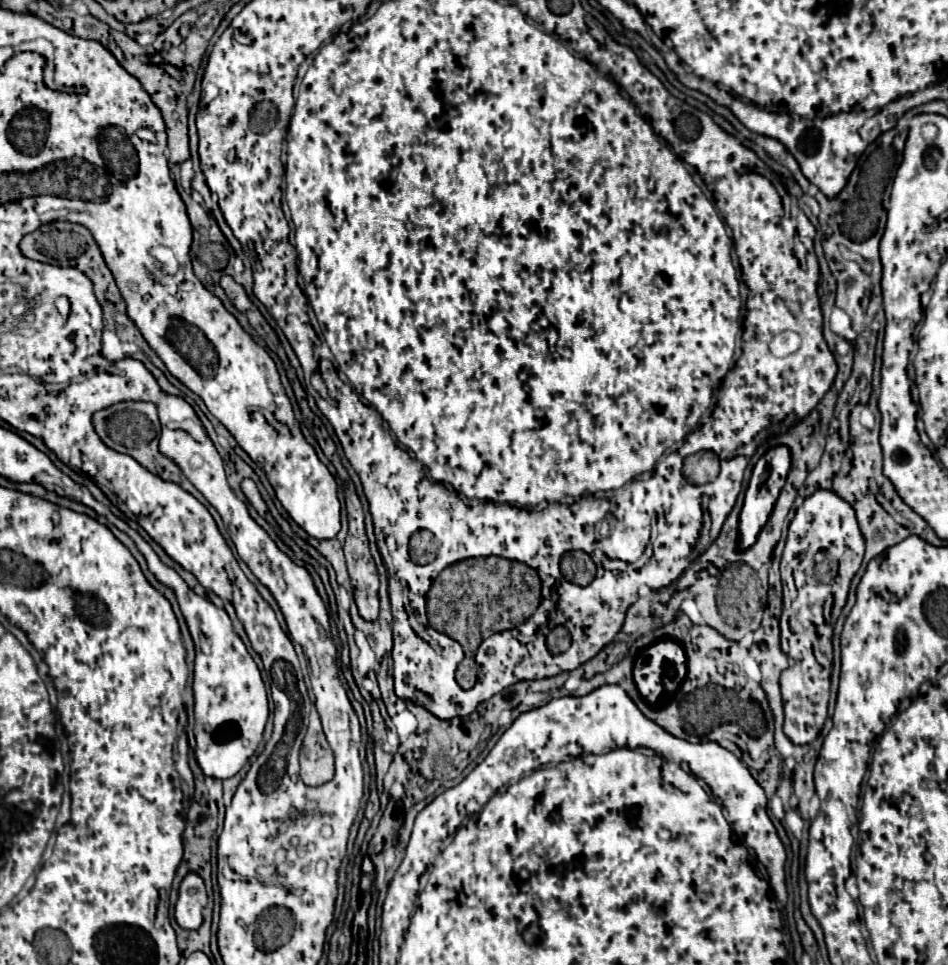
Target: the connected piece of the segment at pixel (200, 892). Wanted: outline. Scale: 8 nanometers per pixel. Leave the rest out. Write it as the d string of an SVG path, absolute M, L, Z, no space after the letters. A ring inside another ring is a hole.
M187 872L179 886L179 898L175 904L175 920L183 930L197 930L203 922L203 908L207 904L207 892L197 872Z

